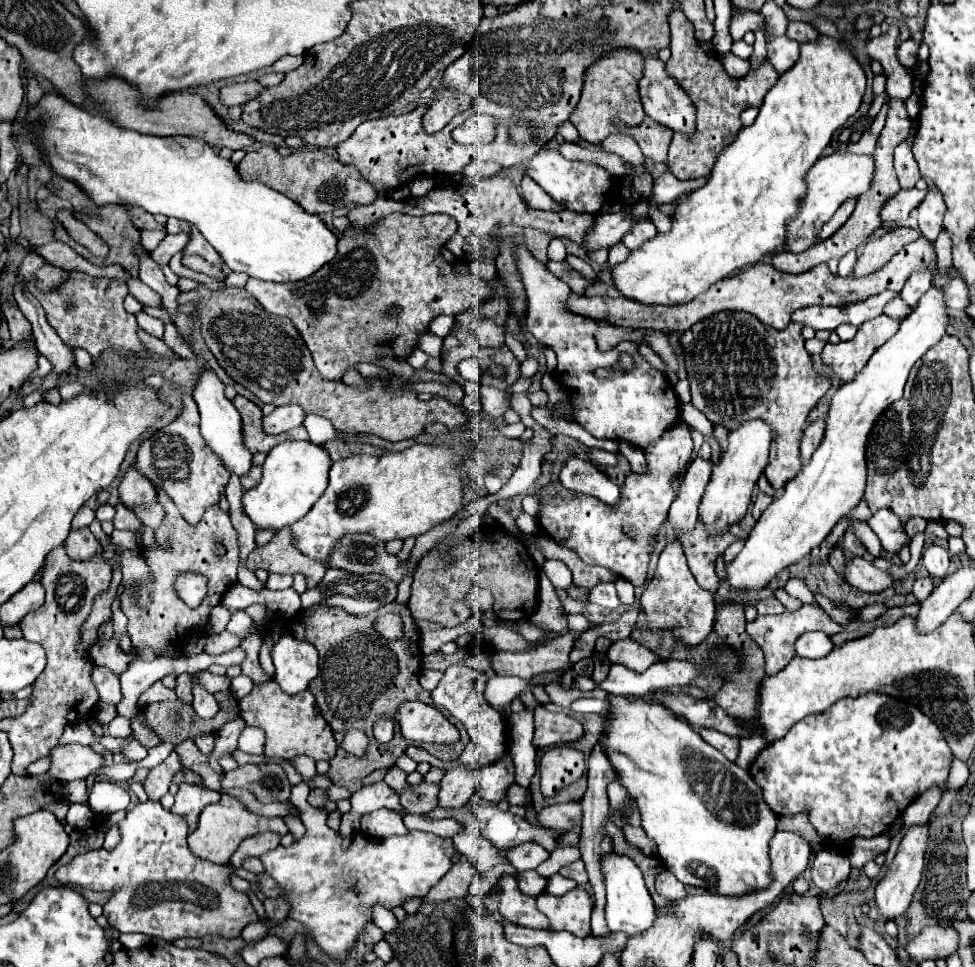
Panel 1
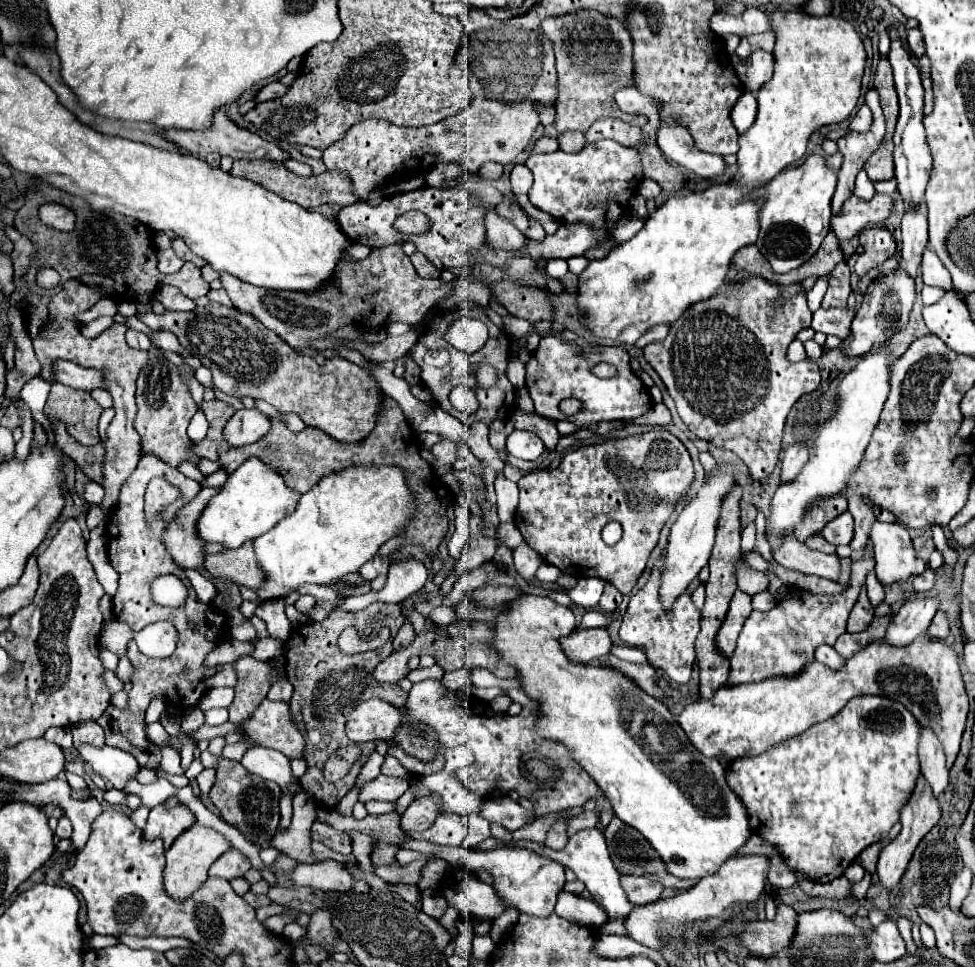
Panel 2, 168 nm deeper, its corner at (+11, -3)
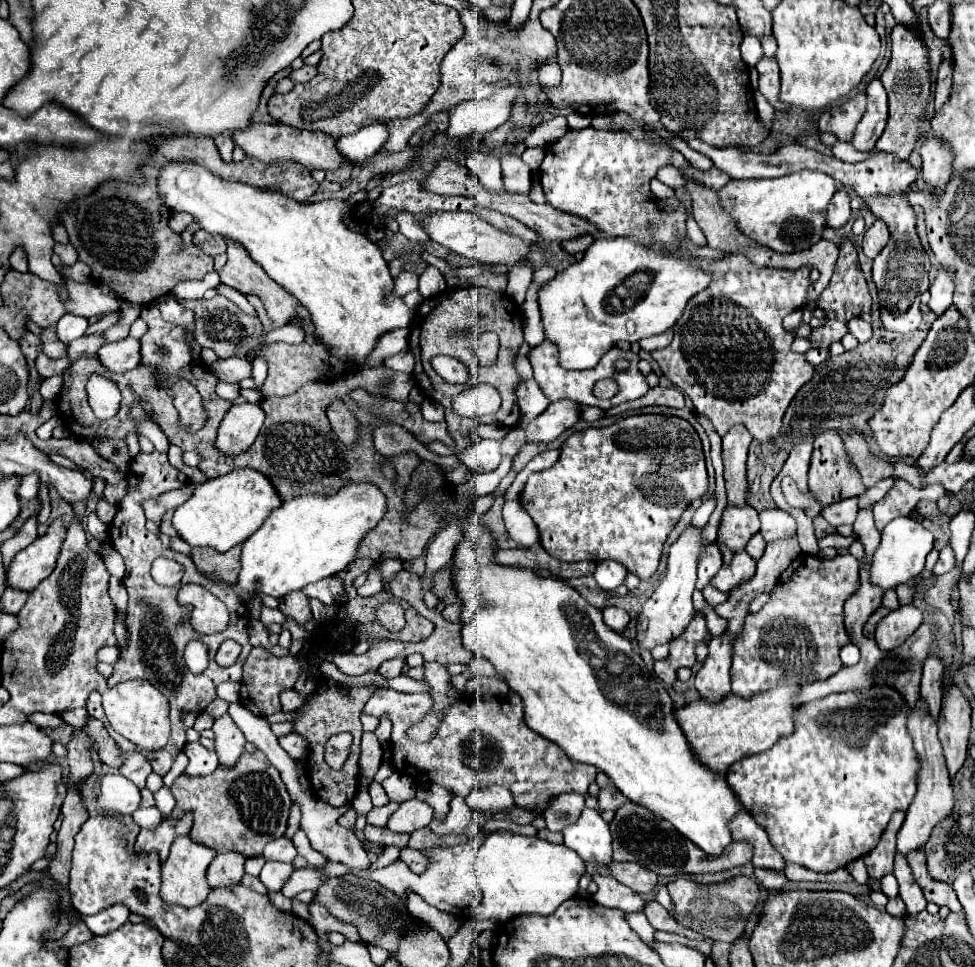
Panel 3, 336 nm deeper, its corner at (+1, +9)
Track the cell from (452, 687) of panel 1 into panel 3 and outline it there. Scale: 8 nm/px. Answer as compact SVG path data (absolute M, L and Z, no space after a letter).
M383 687L371 695L371 699L367 701L367 705L363 709L363 713L367 713L367 715L373 715L373 717L385 715L391 719L391 723L393 723L393 733L391 733L393 767L401 773L407 773L415 783L435 781L461 797L467 797L467 793L471 793L471 789L475 789L479 785L487 787L487 785L495 783L495 785L507 787L513 793L517 807L537 809L543 813L553 797L567 793L567 791L585 795L587 787L595 781L595 775L597 775L595 767L575 763L569 757L565 759L565 753L563 753L563 749L559 749L559 745L555 745L553 741L547 741L543 735L539 735L527 727L527 723L523 721L523 707L511 705L507 699L461 697L443 711L443 719L441 719L441 725L439 725L435 737L431 737L427 743L411 741L407 737L407 731L431 711L431 705L433 705L433 701L431 701L431 695L427 695L427 693L399 693L395 689Z

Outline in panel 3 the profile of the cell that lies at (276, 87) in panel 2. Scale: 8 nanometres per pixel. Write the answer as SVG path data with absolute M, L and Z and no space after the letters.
M303 65L301 69L297 69L297 71L291 71L291 75L289 75L289 77L291 77L295 83L301 83L301 81L311 81L315 75L317 75L317 67Z

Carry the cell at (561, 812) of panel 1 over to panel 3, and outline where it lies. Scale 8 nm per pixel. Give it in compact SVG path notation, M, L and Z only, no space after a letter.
M491 785L485 789L473 789L467 795L467 805L471 809L479 809L487 815L493 815L493 813L503 813L503 811L511 809L515 803L513 803L509 789L503 789L499 785Z

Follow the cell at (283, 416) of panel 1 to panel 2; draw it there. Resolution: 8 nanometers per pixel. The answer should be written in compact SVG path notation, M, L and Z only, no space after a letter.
M239 409L227 421L223 437L231 447L243 447L259 441L269 431L269 417L257 409Z

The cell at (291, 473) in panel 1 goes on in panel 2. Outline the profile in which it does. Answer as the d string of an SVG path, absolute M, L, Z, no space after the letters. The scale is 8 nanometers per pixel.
M259 459L245 461L235 473L231 473L221 491L211 497L201 517L197 519L197 537L203 543L221 543L225 549L237 549L245 541L253 541L267 533L285 513L291 513L299 501L299 493L293 493L285 485L279 473Z

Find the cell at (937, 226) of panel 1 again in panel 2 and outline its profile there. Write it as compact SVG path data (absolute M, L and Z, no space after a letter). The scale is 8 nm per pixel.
M895 27L889 29L889 37L891 37L889 61L891 61L891 67L893 67L895 87L897 87L899 105L901 105L899 121L897 121L897 127L895 127L895 133L893 133L895 181L897 181L897 189L899 189L901 197L909 205L921 205L923 195L925 195L925 185L929 181L929 169L931 169L931 163L933 163L931 151L929 151L929 145L927 145L927 137L925 137L925 129L923 129L923 85L921 85L921 75L919 75L919 69L915 65L915 59L911 57L909 49L903 45L903 39L901 39L901 35Z

